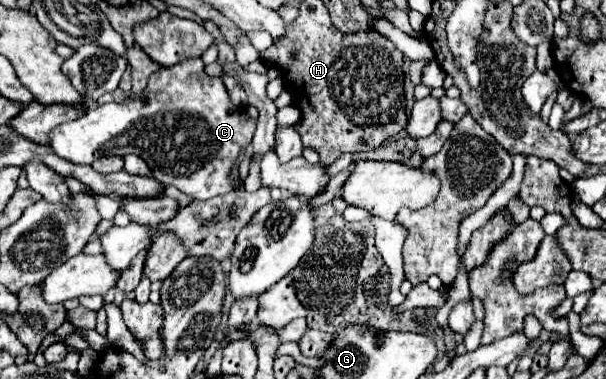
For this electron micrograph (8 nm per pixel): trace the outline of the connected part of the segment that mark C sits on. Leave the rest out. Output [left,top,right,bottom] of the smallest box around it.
[49,57,255,199]

